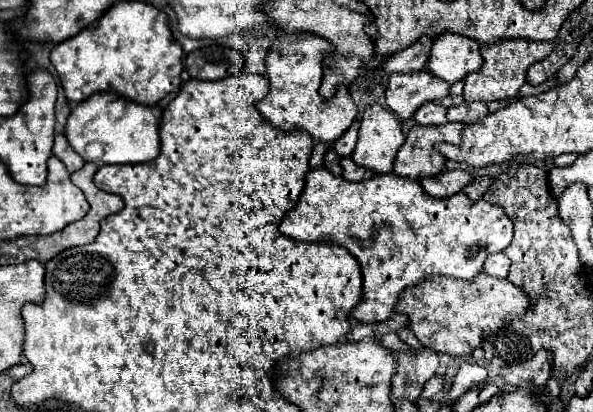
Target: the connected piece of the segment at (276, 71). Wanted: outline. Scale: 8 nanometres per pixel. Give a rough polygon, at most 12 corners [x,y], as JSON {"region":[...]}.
{"region":[[278,36],[270,92],[256,104],[272,128],[332,144],[356,118],[346,90],[318,94],[320,36]]}

